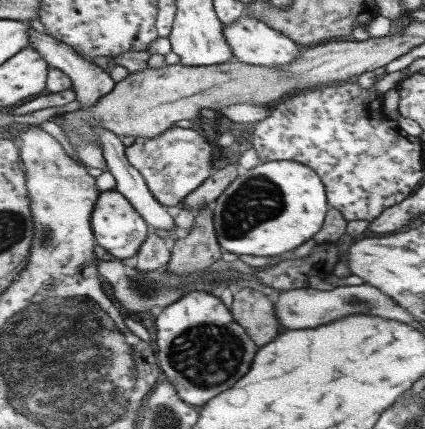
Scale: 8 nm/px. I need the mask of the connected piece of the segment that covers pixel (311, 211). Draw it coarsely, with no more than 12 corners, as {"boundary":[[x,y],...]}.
{"boundary":[[241,168],[212,204],[222,251],[253,260],[308,242],[328,212],[317,172]]}

